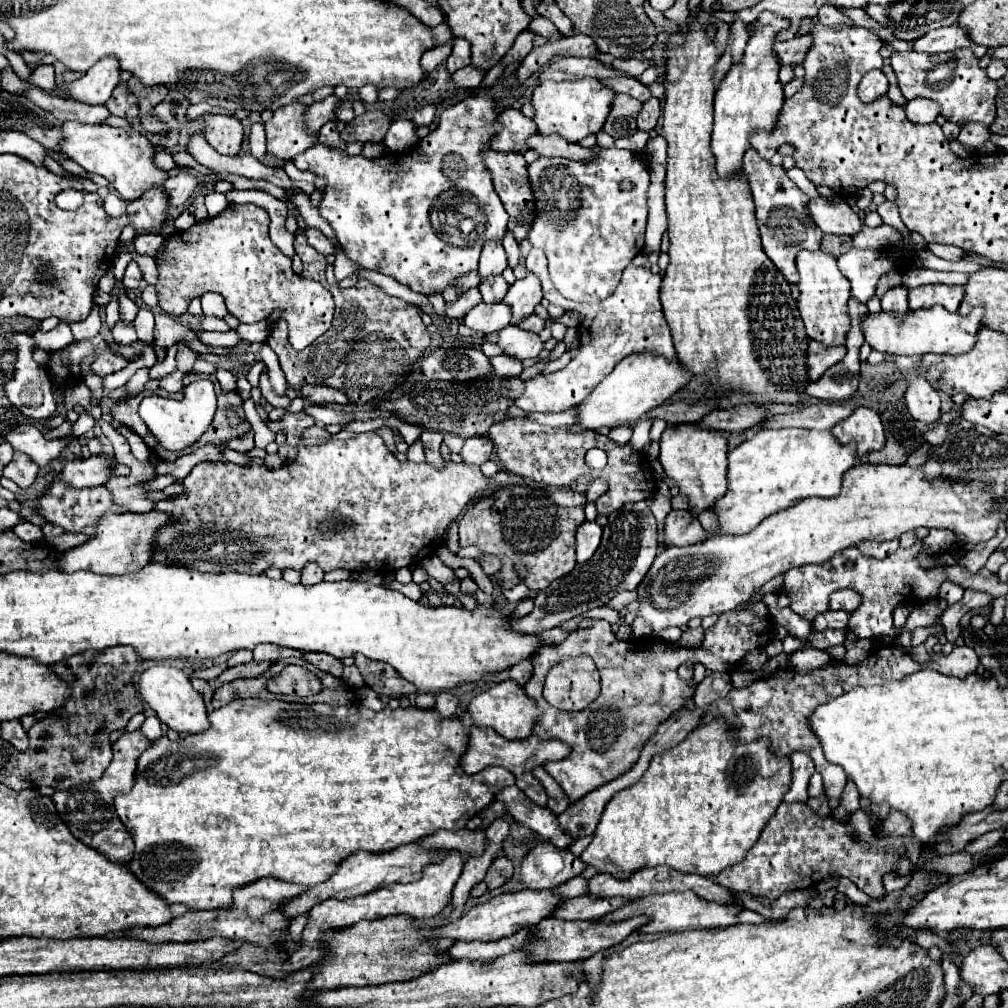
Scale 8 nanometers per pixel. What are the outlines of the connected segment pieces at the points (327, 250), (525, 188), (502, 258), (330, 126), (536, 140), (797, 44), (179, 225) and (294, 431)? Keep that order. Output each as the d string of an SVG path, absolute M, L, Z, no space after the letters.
M306 228L306 230L304 230L304 234L306 234L306 238L308 238L310 246L312 246L312 248L316 248L320 254L328 256L328 254L332 254L332 252L334 252L332 242L330 242L330 240L320 232L320 230L316 230L316 228Z
M490 146L482 150L482 160L486 164L486 168L492 174L492 182L494 182L494 190L500 196L506 212L508 212L508 230L514 234L516 240L526 238L532 218L534 218L534 198L530 192L530 184L528 184L528 164L524 160L522 154L518 152L496 152Z
M488 242L482 250L482 258L480 258L480 266L478 266L480 280L488 280L490 276L500 276L506 266L508 266L508 260L506 260L506 252L504 252L502 244Z
M326 122L320 128L320 142L326 144L326 146L338 146L338 148L346 148L348 146L346 142L340 140L340 132L338 132L336 122Z
M530 136L528 140L528 150L536 150L542 156L564 156L572 160L590 160L594 156L592 150L582 148L580 144L570 144L562 136Z
M800 36L788 42L776 42L774 54L780 58L780 64L794 66L794 64L802 64L808 46L810 46L810 36Z
M190 206L190 208L186 208L186 210L184 210L176 220L174 220L176 230L180 230L180 232L182 232L182 230L188 230L190 226L194 226L194 222L196 222L196 220L194 220L194 214L192 214L192 212L194 212L194 208Z
M302 410L302 412L286 414L280 422L268 422L268 428L272 432L284 430L286 436L288 436L288 442L294 446L298 442L298 438L302 436L302 430L308 428L308 426L312 426L312 424L314 424L314 418Z

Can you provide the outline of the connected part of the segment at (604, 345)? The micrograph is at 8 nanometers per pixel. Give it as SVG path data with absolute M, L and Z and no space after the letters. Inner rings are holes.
M532 248L528 258L526 258L526 268L532 270L540 282L542 282L542 292L544 298L554 304L562 306L566 312L574 310L580 316L580 348L576 358L570 360L570 364L558 372L552 374L538 374L530 380L524 382L524 392L520 394L514 404L524 410L524 412L564 412L578 404L580 400L586 398L586 394L604 378L610 374L610 370L624 360L630 354L640 354L640 352L650 352L654 356L664 356L666 360L676 358L672 338L670 338L670 328L664 320L662 306L660 306L660 274L652 274L648 268L638 268L638 266L628 266L622 274L622 280L616 288L616 292L606 298L604 302L598 304L580 304L580 302L570 302L550 282L548 276L548 262L542 250Z

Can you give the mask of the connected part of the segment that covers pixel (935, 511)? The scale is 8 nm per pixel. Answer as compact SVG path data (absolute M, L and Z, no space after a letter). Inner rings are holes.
M856 464L844 474L842 492L836 498L806 498L792 508L768 516L764 522L760 522L758 528L748 534L716 534L706 538L702 544L662 550L650 566L646 578L636 588L640 604L636 618L642 618L650 624L652 636L670 626L686 626L688 620L696 616L704 618L708 614L722 614L736 608L738 604L750 600L764 582L778 574L784 574L790 568L826 562L836 552L856 546L864 540L894 540L918 526L948 528L958 536L958 540L968 544L990 540L996 534L998 522L1006 520L1006 514L998 514L1000 502L994 502L994 498L986 492L988 490L976 482L958 484L946 482L942 478L926 482L922 468Z

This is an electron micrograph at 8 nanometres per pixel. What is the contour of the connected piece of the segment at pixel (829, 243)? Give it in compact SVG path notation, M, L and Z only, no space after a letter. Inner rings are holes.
M824 234L820 248L822 248L824 252L834 254L834 256L838 258L838 256L842 256L844 252L848 252L848 250L852 248L852 238L850 238L850 236L836 236L836 234L832 236L832 234Z

